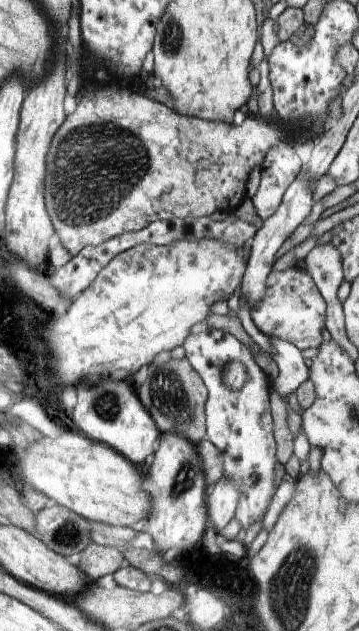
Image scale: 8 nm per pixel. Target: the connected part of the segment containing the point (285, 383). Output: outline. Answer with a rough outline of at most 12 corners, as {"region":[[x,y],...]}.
{"region":[[268,337],[281,397],[310,379],[309,362],[295,343]]}

